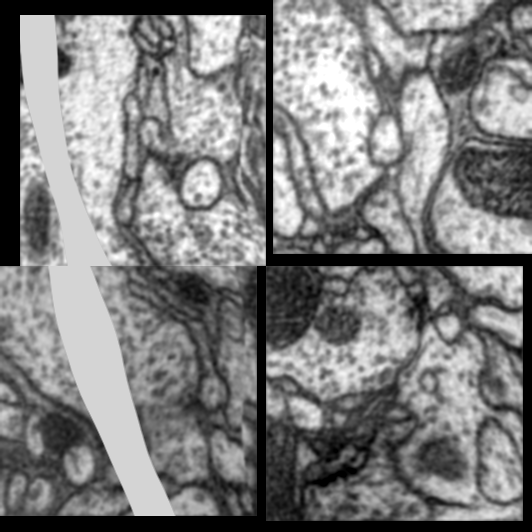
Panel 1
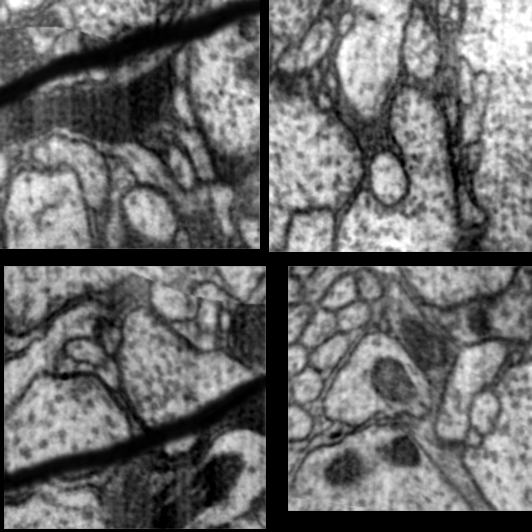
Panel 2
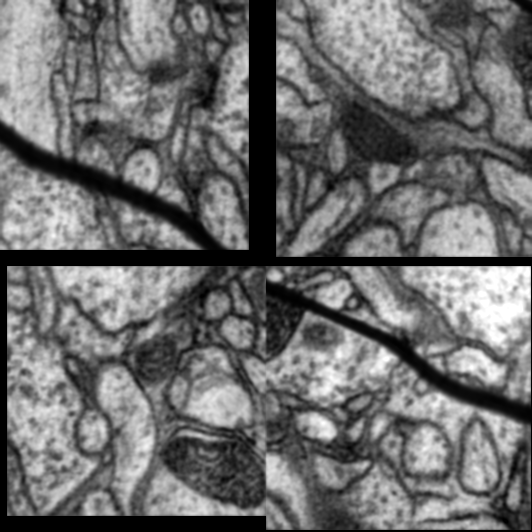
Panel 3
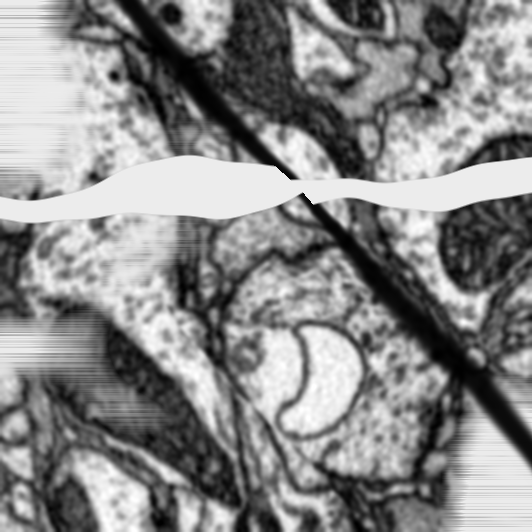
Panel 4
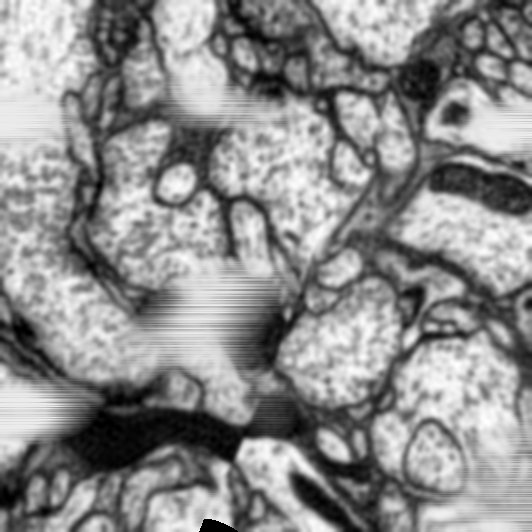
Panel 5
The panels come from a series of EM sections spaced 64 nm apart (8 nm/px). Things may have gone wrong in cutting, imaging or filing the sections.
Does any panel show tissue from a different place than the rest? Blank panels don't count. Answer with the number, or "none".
4

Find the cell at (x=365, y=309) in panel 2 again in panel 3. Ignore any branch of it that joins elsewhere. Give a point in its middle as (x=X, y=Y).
(x=240, y=332)

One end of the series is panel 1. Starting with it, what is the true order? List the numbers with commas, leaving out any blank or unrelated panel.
1, 3, 5, 2

